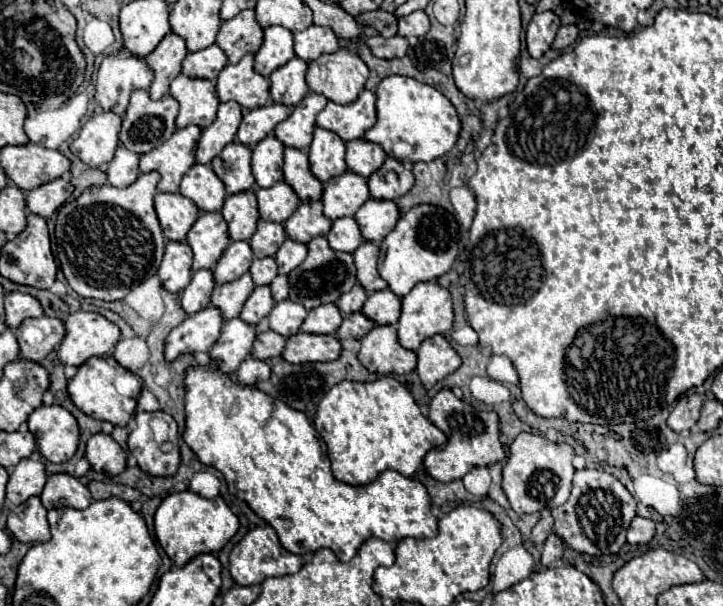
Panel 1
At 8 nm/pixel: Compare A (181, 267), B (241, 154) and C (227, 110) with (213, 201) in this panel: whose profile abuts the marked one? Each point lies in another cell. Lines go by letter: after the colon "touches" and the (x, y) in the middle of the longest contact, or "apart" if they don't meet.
A: apart
B: touches (223, 184)
C: touches (202, 163)

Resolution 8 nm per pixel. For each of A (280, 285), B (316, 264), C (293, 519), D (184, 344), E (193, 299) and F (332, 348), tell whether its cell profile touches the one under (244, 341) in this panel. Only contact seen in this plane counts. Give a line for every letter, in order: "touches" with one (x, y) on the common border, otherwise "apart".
A: apart
B: apart
C: touches (219, 369)
D: touches (216, 338)
E: apart
F: apart

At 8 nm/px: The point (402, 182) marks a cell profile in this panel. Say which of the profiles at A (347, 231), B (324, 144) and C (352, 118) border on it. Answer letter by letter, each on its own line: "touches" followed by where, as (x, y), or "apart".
A: apart
B: apart
C: apart

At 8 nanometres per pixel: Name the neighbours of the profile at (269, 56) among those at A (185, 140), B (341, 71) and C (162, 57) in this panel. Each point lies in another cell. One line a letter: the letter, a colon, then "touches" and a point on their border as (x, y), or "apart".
A: apart
B: apart
C: apart

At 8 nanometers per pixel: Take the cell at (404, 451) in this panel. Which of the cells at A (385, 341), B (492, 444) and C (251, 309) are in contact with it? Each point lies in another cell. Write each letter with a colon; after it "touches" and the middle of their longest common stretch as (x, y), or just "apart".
A: touches (389, 374)
B: touches (434, 446)
C: apart

